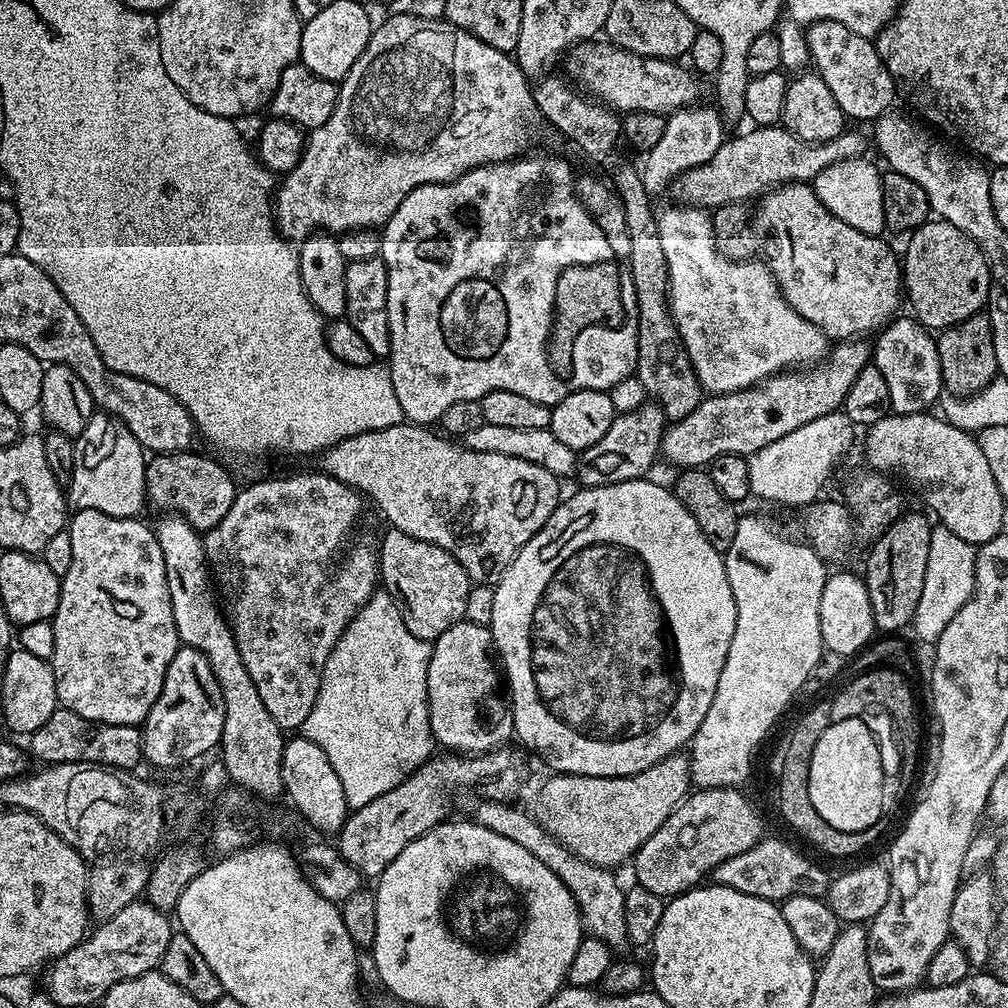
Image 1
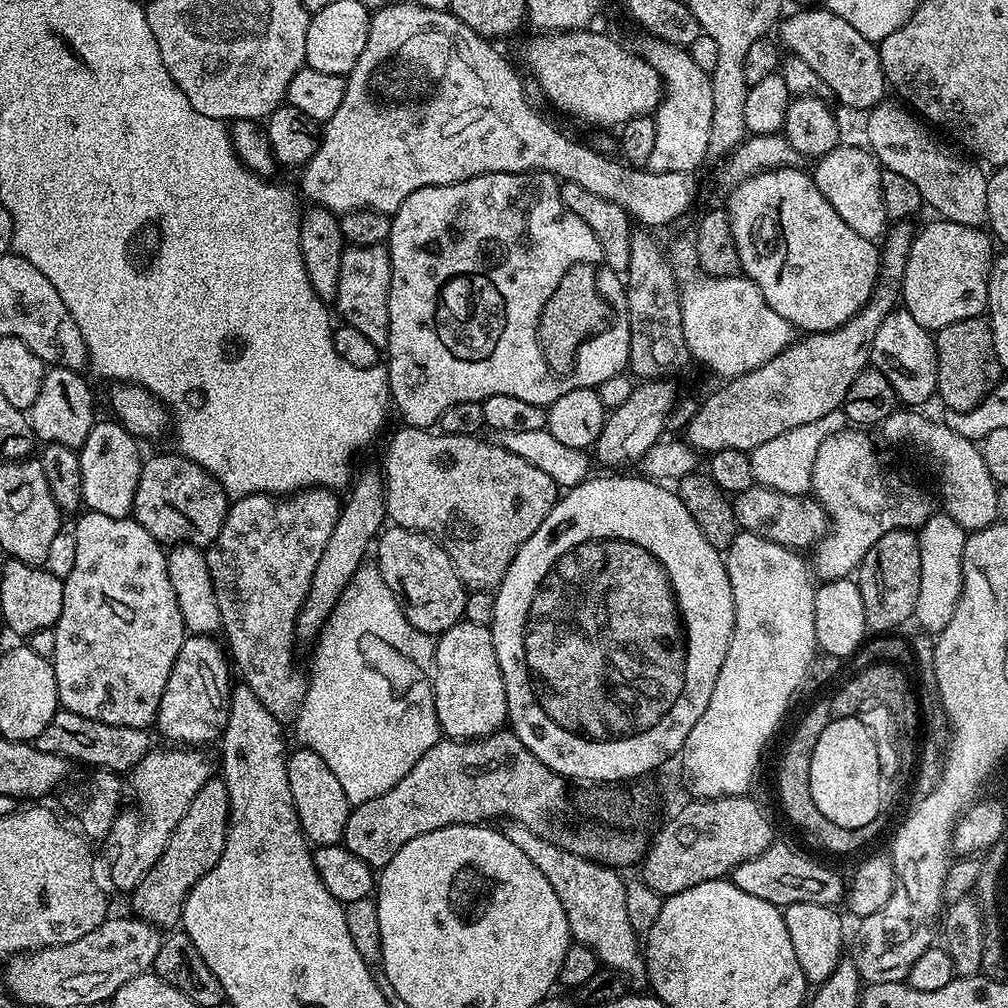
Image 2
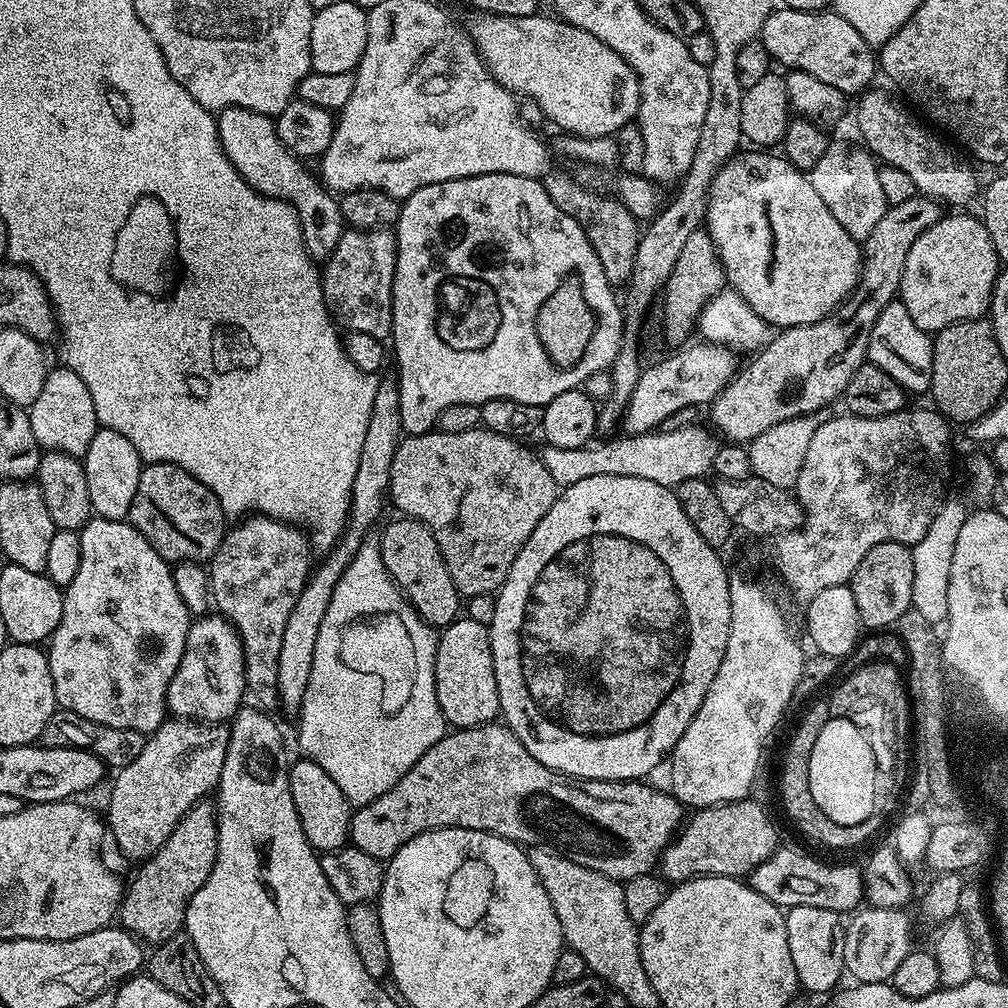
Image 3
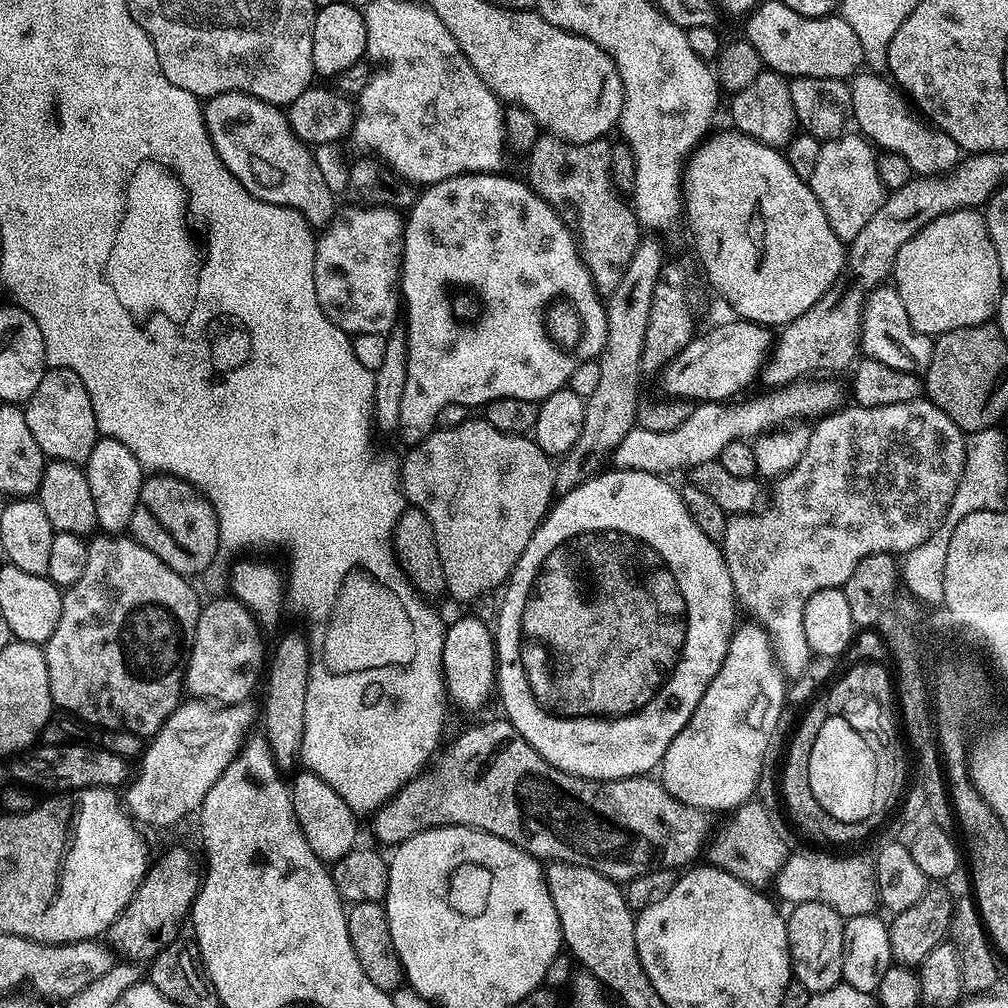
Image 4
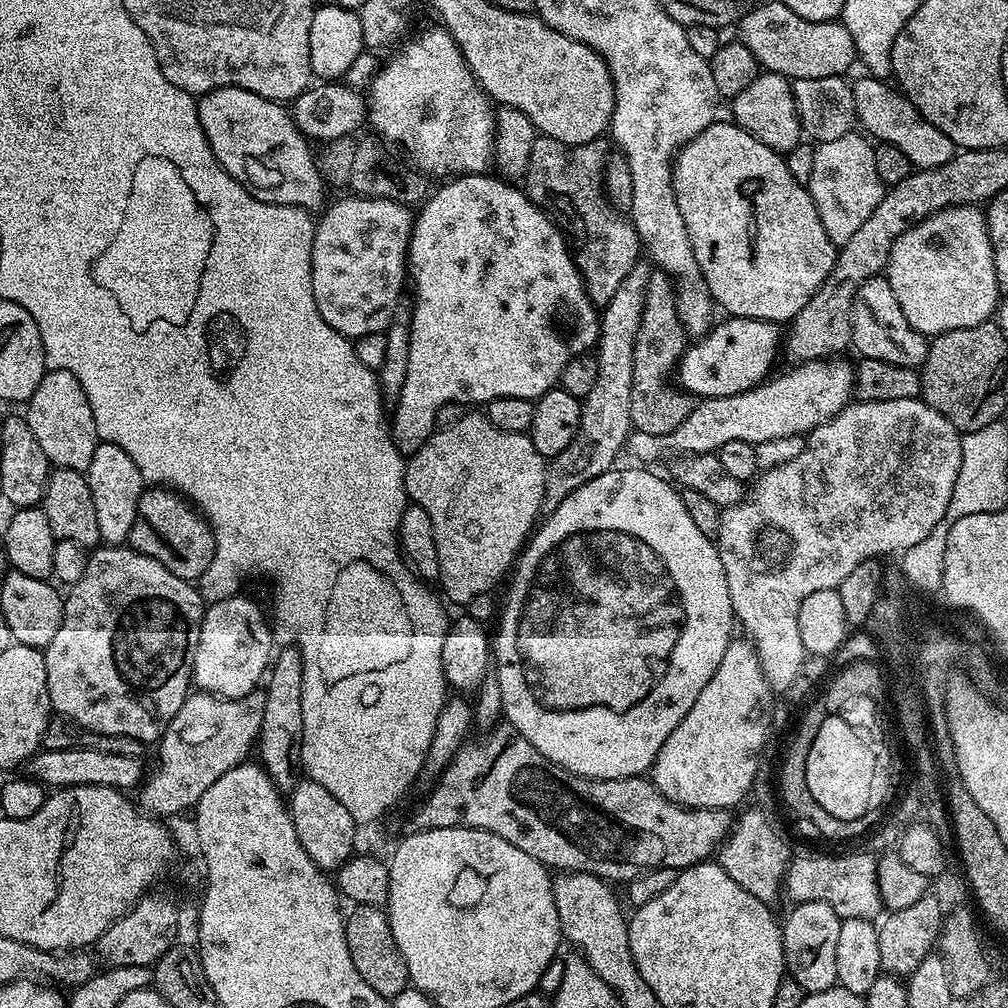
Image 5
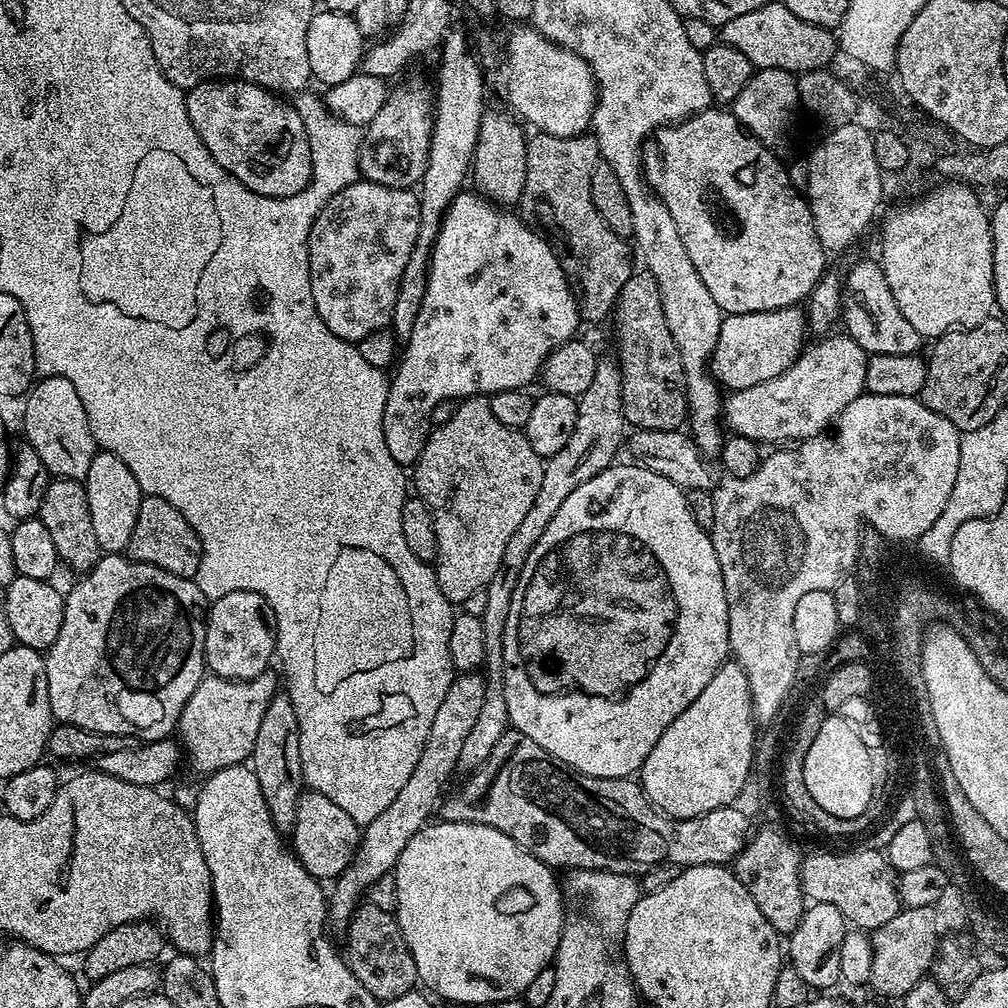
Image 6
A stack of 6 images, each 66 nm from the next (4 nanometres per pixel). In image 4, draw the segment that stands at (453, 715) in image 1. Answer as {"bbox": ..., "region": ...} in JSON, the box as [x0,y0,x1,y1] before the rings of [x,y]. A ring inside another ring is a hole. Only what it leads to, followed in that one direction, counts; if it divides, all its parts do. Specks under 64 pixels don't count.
{"bbox":[442,616,496,712],"region":[[[464,616],[447,625],[442,646],[444,691],[464,712],[476,712],[488,699],[493,699],[496,682],[496,642],[494,632],[480,620]]]}

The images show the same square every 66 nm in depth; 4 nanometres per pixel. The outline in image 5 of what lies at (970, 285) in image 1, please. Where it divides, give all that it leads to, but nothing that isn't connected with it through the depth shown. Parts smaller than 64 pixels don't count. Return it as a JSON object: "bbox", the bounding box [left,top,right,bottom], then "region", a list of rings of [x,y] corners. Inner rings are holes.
{"bbox":[886,204,1002,338],"region":[[[958,204],[944,208],[940,212],[934,213],[933,216],[928,216],[922,222],[918,222],[913,228],[907,228],[898,239],[893,240],[892,249],[888,251],[886,278],[890,282],[890,290],[894,290],[894,298],[898,298],[898,306],[902,306],[902,314],[906,314],[906,322],[910,322],[910,326],[914,330],[921,332],[925,338],[940,336],[943,332],[962,330],[966,326],[978,326],[991,321],[998,305],[1001,303],[1002,293],[998,282],[998,274],[994,270],[994,250],[990,242],[985,213],[979,207]]]}

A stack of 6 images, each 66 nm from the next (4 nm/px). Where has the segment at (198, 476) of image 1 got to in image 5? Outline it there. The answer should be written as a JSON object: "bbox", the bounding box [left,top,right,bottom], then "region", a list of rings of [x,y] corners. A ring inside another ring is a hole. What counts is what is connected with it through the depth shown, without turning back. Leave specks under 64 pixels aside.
{"bbox":[127,486,216,582],"region":[[[163,486],[145,487],[135,509],[136,521],[130,525],[127,543],[137,552],[154,558],[154,562],[162,562],[170,574],[178,574],[178,578],[189,582],[199,581],[200,575],[210,566],[216,549],[208,521],[179,492]]]}

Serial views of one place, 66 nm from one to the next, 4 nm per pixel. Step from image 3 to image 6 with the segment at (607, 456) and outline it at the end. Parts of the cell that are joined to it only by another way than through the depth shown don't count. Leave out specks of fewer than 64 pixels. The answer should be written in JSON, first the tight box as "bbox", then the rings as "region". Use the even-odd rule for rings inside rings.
{"bbox":[722,334,869,442],"region":[[[828,334],[817,344],[809,343],[796,361],[778,378],[770,378],[770,382],[758,382],[758,386],[737,388],[732,396],[723,401],[722,420],[729,433],[745,436],[757,442],[764,440],[788,440],[784,442],[799,442],[808,440],[811,436],[819,436],[835,421],[837,416],[850,406],[858,397],[865,395],[866,366],[869,353],[865,352],[854,338],[847,334]]]}

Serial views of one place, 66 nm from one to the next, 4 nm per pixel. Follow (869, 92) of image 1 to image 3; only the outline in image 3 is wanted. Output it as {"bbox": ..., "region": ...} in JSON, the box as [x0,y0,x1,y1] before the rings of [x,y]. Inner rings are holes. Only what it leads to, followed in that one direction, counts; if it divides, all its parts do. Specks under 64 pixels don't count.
{"bbox":[759,6,878,98],"region":[[[787,6],[777,7],[766,18],[766,22],[760,31],[759,40],[764,43],[768,53],[772,55],[777,65],[785,64],[785,69],[814,74],[822,82],[842,90],[849,98],[859,97],[860,93],[873,87],[875,76],[878,76],[878,56],[874,49],[868,45],[866,38],[846,22],[835,10],[823,12],[807,12],[806,10],[794,10]]]}

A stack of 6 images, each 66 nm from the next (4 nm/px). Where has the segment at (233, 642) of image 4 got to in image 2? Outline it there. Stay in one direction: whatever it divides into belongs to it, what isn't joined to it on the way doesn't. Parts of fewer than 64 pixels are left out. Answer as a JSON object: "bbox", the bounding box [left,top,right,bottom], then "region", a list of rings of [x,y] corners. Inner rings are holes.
{"bbox":[155,635,234,746],"region":[[[185,635],[182,650],[178,650],[178,658],[174,658],[170,678],[166,678],[166,690],[162,690],[155,731],[160,731],[168,739],[165,741],[176,746],[204,746],[200,744],[210,743],[215,736],[217,739],[228,721],[228,701],[234,687],[231,675],[230,660],[219,639]]]}

